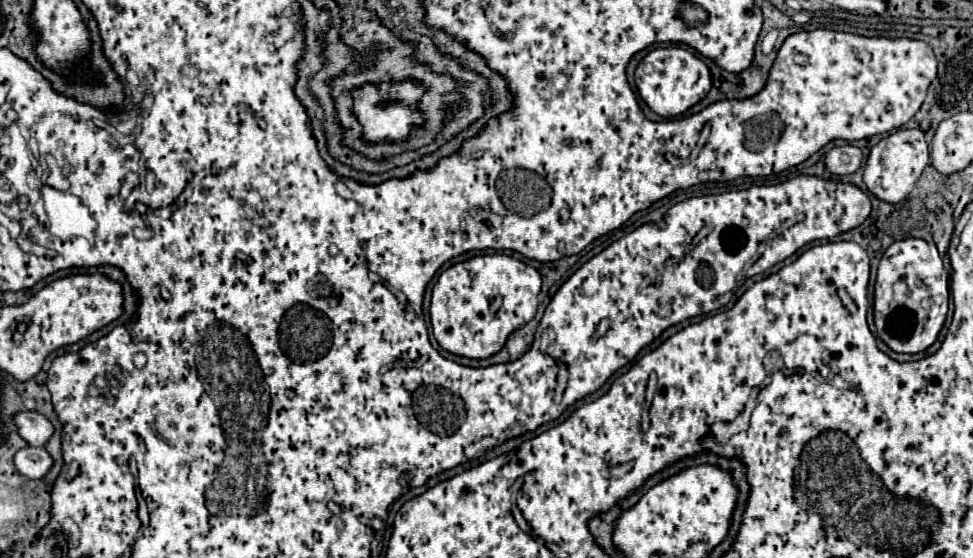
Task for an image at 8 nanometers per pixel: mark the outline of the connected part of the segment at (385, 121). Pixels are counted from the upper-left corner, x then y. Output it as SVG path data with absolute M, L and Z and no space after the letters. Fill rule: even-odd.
M414 82L404 84L382 84L382 86L362 86L354 92L354 112L358 120L364 126L364 136L368 142L380 142L380 140L402 140L408 138L412 126L422 124L422 116L416 110L420 96L424 94L424 86L418 86ZM380 102L386 102L386 106L380 106Z

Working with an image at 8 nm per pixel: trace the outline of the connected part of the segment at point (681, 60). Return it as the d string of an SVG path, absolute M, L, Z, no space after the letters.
M678 46L656 48L656 50L648 52L642 58L642 62L638 64L634 80L636 80L636 88L640 92L640 98L648 104L648 108L652 112L656 112L664 118L672 118L672 116L686 112L690 106L700 102L712 88L710 70L706 68L706 64L690 50L678 48Z

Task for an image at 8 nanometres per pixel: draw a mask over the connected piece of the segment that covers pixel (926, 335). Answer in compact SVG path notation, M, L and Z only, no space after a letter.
M920 238L894 242L880 258L874 288L874 324L878 336L902 354L924 352L944 326L948 312L948 274L934 244Z

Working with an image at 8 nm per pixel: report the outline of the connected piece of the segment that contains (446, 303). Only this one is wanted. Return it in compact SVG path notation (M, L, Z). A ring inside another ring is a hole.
M484 254L458 262L444 270L432 288L430 322L434 338L452 354L488 358L504 346L516 328L534 318L540 288L542 278L538 270L506 254Z

